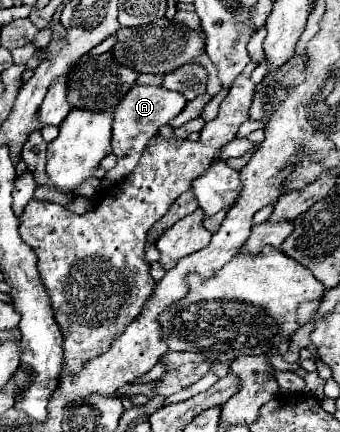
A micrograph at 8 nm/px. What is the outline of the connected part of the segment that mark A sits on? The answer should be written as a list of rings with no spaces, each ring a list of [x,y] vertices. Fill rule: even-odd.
[[[137,85],[137,87],[133,87],[115,109],[111,147],[113,147],[113,153],[117,155],[119,171],[113,171],[113,169],[107,171],[105,179],[109,179],[111,183],[119,183],[121,179],[125,179],[133,171],[133,167],[137,165],[147,143],[159,133],[159,127],[167,125],[173,117],[177,117],[183,111],[185,103],[187,101],[181,93],[167,91],[163,87],[157,87],[157,85],[147,85],[147,87]]]

